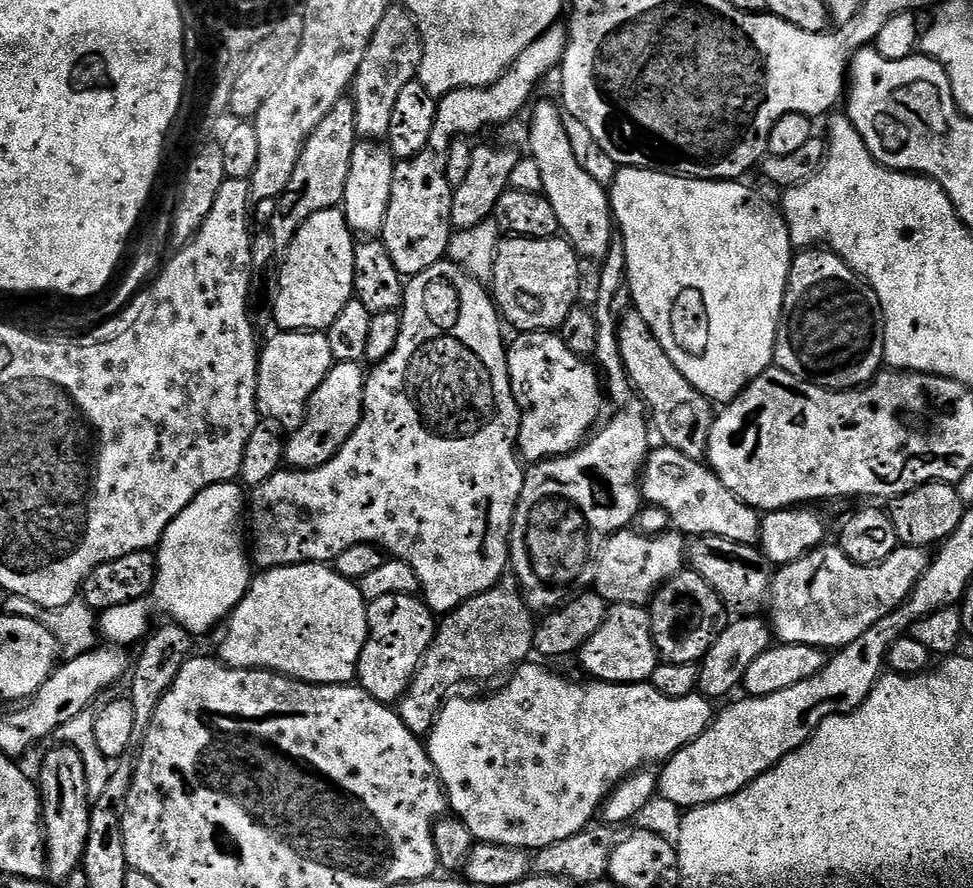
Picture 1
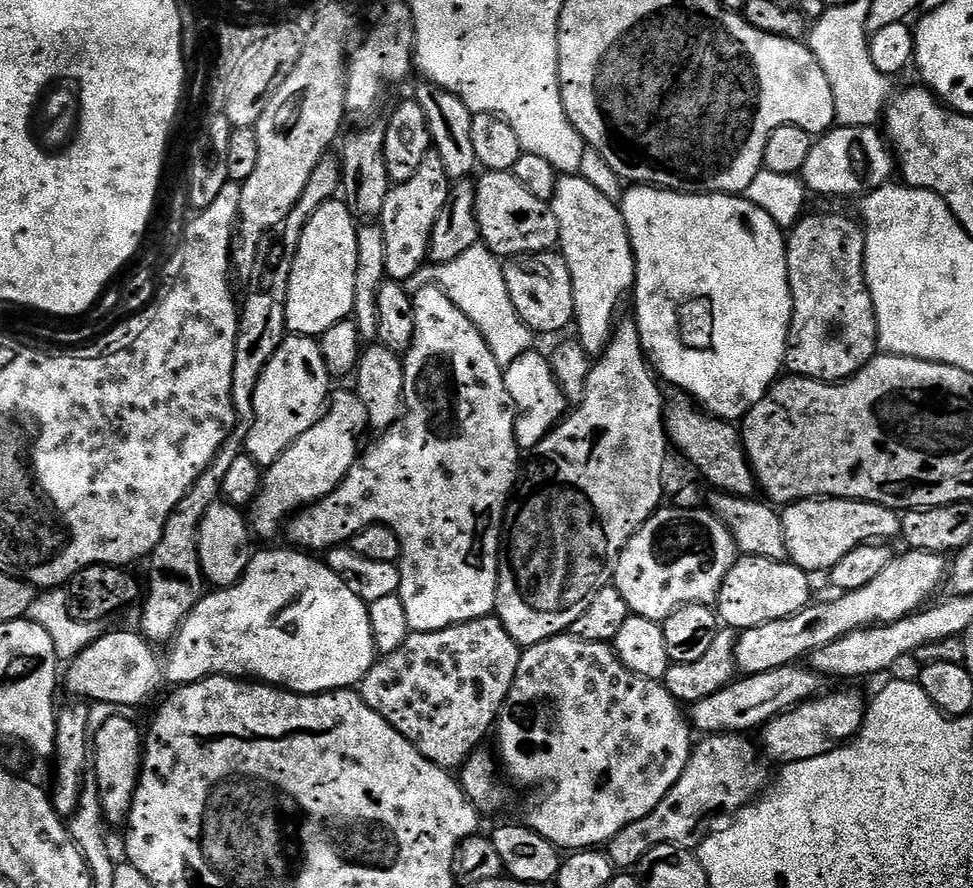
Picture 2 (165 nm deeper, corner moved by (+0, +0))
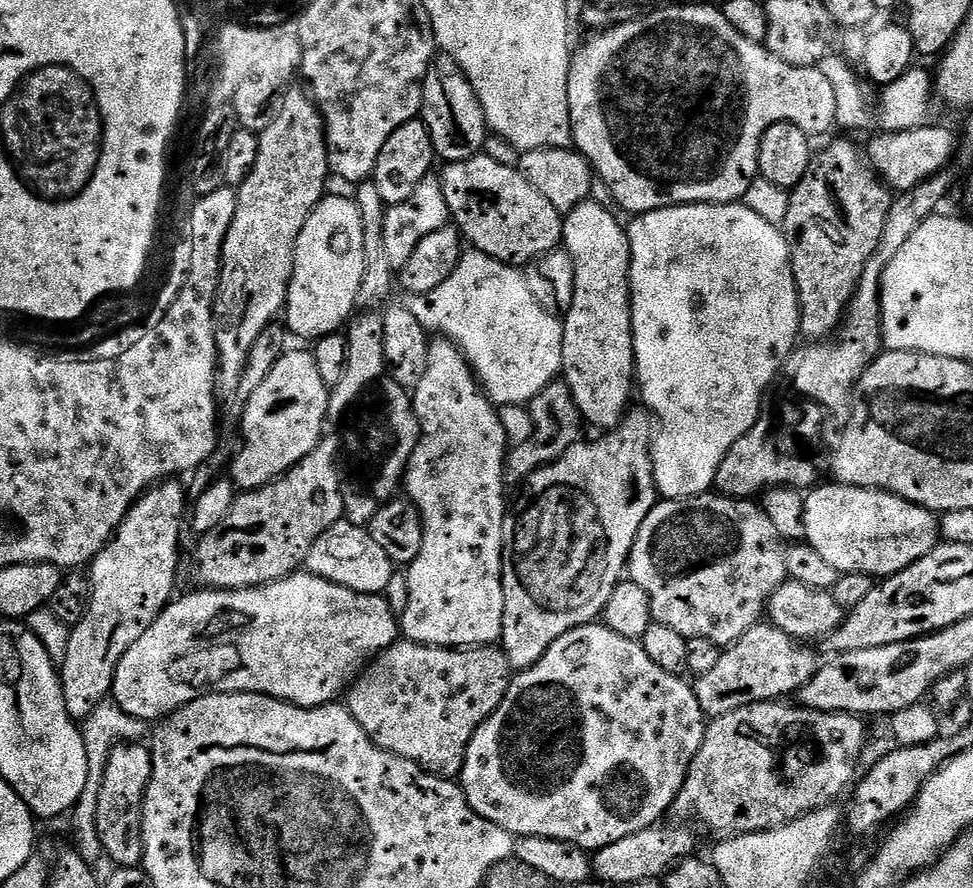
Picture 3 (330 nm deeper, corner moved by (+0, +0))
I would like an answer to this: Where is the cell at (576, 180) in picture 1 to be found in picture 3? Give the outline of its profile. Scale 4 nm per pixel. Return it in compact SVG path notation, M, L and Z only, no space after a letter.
M589 198L582 201L578 206L574 206L574 210L570 210L563 217L564 222L564 238L563 247L570 254L570 258L574 262L574 282L576 289L574 290L574 302L570 306L570 310L563 317L564 337L562 338L562 379L565 384L570 386L570 390L574 394L574 402L578 402L578 410L584 416L585 421L589 425L600 428L596 430L611 430L619 426L620 421L624 419L629 411L628 399L634 396L634 381L636 378L636 355L634 354L634 346L632 345L632 294L630 291L630 277L632 275L632 251L630 250L630 242L625 225L616 221L617 213L611 207L603 208L600 204L595 204L595 199Z

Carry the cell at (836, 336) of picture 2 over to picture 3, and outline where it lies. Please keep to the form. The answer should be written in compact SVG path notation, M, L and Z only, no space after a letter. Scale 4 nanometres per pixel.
M836 140L833 144L826 145L821 152L819 149L813 155L806 174L802 174L802 182L798 182L798 186L791 189L790 193L789 210L787 211L786 220L782 228L788 238L788 249L792 255L792 273L796 279L796 293L800 299L800 336L812 342L820 342L825 338L831 337L841 327L848 310L848 305L852 303L852 295L856 293L856 288L860 285L860 279L864 273L866 262L874 254L874 250L882 238L882 230L886 230L886 218L890 214L890 206L892 205L894 196L888 185L876 175L875 170L868 163L861 145L859 148L858 145L851 144L848 140Z

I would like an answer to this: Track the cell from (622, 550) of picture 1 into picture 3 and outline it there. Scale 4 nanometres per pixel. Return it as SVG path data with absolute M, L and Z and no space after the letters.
M719 494L691 496L685 500L661 499L646 514L646 522L636 535L632 555L628 558L627 575L650 598L655 623L670 626L690 638L710 638L719 648L726 649L746 630L761 623L772 591L789 579L788 557L774 522L766 518L763 507L748 498Z

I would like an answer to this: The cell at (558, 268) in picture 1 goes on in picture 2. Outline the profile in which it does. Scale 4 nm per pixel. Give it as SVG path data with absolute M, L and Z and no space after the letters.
M559 251L535 252L525 256L513 256L503 265L506 278L506 290L510 290L510 298L522 318L522 322L531 328L533 333L560 332L571 325L574 320L574 290L570 282L570 270Z

